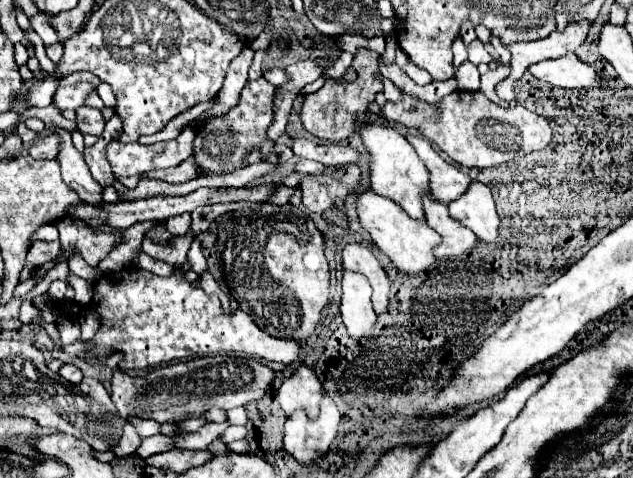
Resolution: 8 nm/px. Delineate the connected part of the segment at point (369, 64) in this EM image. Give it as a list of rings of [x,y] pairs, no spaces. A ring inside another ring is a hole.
[[[362,51],[354,57],[352,61],[352,69],[356,71],[356,79],[354,81],[326,81],[326,85],[304,97],[302,103],[302,111],[300,111],[300,121],[304,125],[304,129],[308,133],[312,133],[318,139],[326,139],[326,141],[334,141],[340,143],[344,139],[348,139],[350,135],[354,135],[358,131],[358,125],[364,121],[370,103],[374,103],[376,95],[384,89],[382,81],[378,79],[380,69],[378,69],[378,53],[374,51]]]

